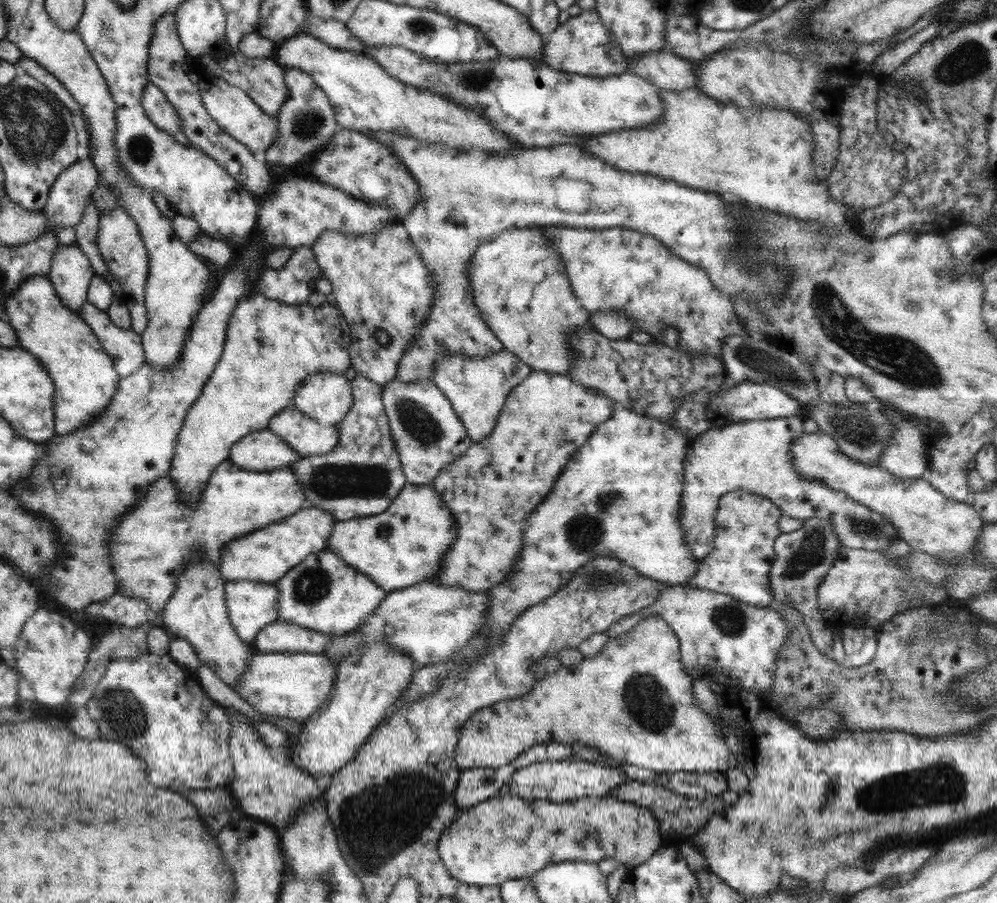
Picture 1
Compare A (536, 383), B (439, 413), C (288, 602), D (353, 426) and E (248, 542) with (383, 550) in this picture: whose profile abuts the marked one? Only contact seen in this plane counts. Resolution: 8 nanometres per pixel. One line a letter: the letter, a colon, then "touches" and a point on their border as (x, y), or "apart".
A: touches (450, 515)
B: touches (417, 484)
C: touches (356, 570)
D: touches (372, 514)
E: touches (328, 534)

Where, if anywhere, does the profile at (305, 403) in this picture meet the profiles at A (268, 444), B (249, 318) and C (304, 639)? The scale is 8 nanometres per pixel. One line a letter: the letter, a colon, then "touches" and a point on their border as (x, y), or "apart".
A: apart
B: touches (308, 375)
C: apart

